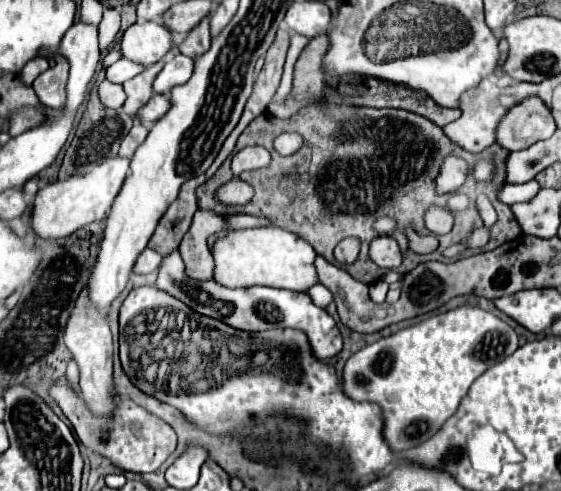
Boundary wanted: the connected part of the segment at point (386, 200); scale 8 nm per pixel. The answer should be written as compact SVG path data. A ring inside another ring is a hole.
M308 105L304 107L298 115L290 117L290 119L276 119L268 113L262 113L258 115L246 129L244 133L240 135L240 141L236 143L236 151L240 151L242 147L246 145L262 145L266 147L270 153L272 153L272 161L268 167L264 169L256 169L256 171L246 171L240 175L242 181L250 183L254 187L254 197L250 199L250 203L246 205L224 205L222 201L216 199L216 191L222 187L222 183L228 183L234 175L230 171L230 159L228 157L222 167L214 173L212 179L208 179L204 185L198 187L196 195L198 195L198 205L200 207L206 207L206 209L212 209L212 211L222 211L222 213L248 213L248 215L264 215L264 217L270 217L272 221L276 221L278 227L284 227L296 235L300 235L302 239L306 239L314 251L322 257L326 257L330 263L334 265L340 265L336 259L334 259L334 247L344 239L344 237L358 237L362 241L362 249L360 249L360 257L356 259L356 263L352 265L340 265L344 271L348 271L354 279L370 285L370 283L376 283L378 279L382 279L382 275L386 273L386 269L378 267L370 257L368 257L368 243L380 235L376 229L374 229L374 223L380 219L380 217L392 217L396 221L396 229L392 231L392 235L398 239L398 245L402 249L402 255L404 255L404 261L398 269L400 275L412 271L420 261L426 261L424 255L418 255L414 251L410 251L408 247L408 239L406 235L402 233L402 229L412 223L416 227L416 233L418 235L430 235L430 231L426 229L424 225L424 213L428 211L430 205L446 205L446 195L436 195L436 177L440 173L440 167L442 167L442 161L444 161L444 149L450 149L450 155L458 155L462 157L468 165L474 165L482 155L494 155L496 159L496 165L498 165L498 175L494 181L488 181L488 183L478 183L474 181L474 177L468 173L468 179L466 183L458 189L460 193L466 193L470 199L472 199L472 205L466 213L462 215L456 215L456 223L454 223L454 229L444 235L444 237L438 237L440 241L440 247L434 251L434 253L428 253L428 261L446 261L442 257L442 249L450 247L450 245L456 245L456 243L462 243L466 239L468 233L472 233L474 229L478 229L482 223L478 211L476 211L476 197L480 193L488 195L490 203L494 205L496 213L498 213L498 229L500 231L512 231L514 235L510 237L518 237L522 231L518 227L518 221L510 209L510 205L502 203L498 199L498 191L504 187L506 183L506 169L502 167L502 161L506 161L506 157L510 155L510 151L506 151L504 147L498 147L498 143L490 145L488 149L484 149L482 153L478 155L472 155L468 151L462 151L462 147L458 147L456 143L452 143L446 133L430 123L430 119L422 117L422 115L416 115L416 113L410 113L410 111L402 111L402 109L368 109L368 107L338 107L338 105ZM286 131L294 131L294 133L300 133L302 139L304 139L304 145L300 147L300 151L296 151L294 155L290 157L282 157L276 153L272 141L280 135L280 133L286 133Z

